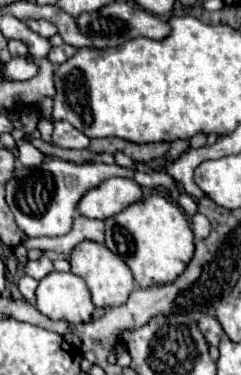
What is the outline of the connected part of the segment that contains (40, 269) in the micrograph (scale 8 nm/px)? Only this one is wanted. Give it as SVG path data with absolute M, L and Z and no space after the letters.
M39 257L37 261L27 261L27 265L25 265L25 275L29 275L29 277L33 277L33 279L43 279L45 275L49 275L53 271L53 263L51 263L51 259L49 257Z

